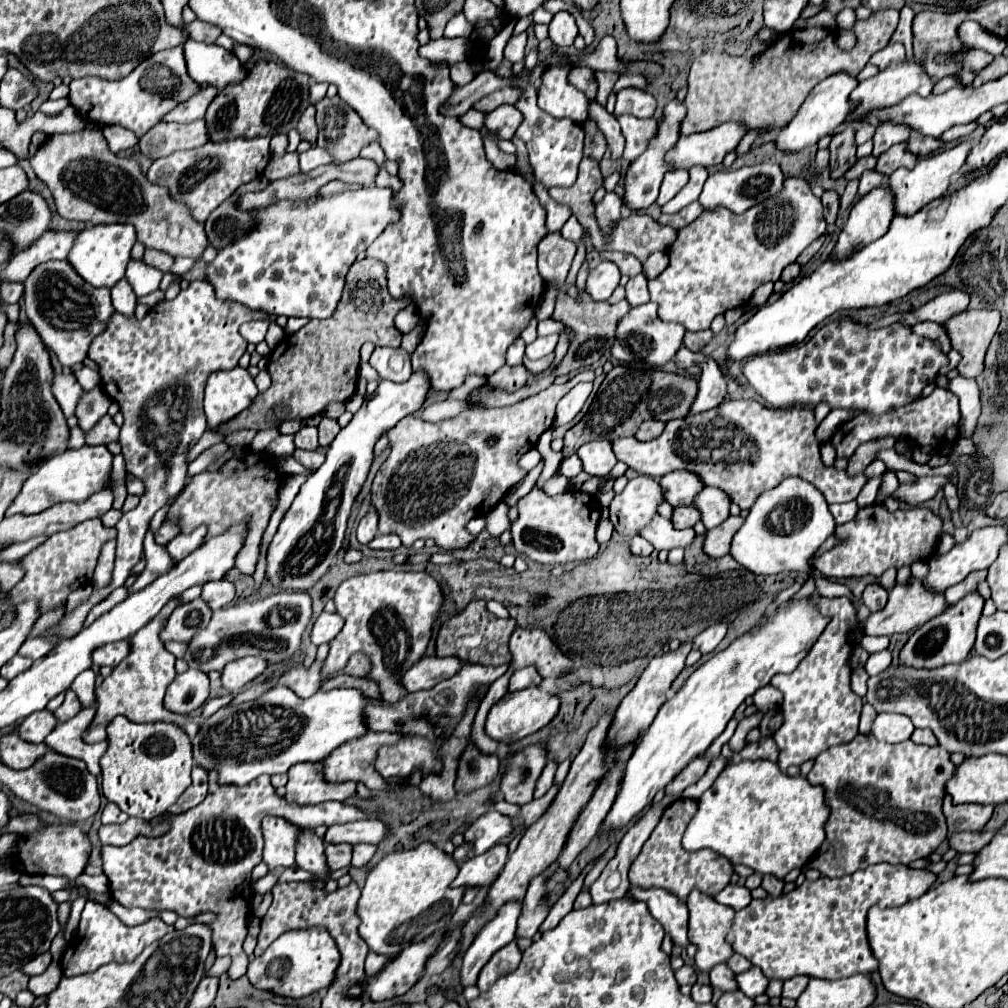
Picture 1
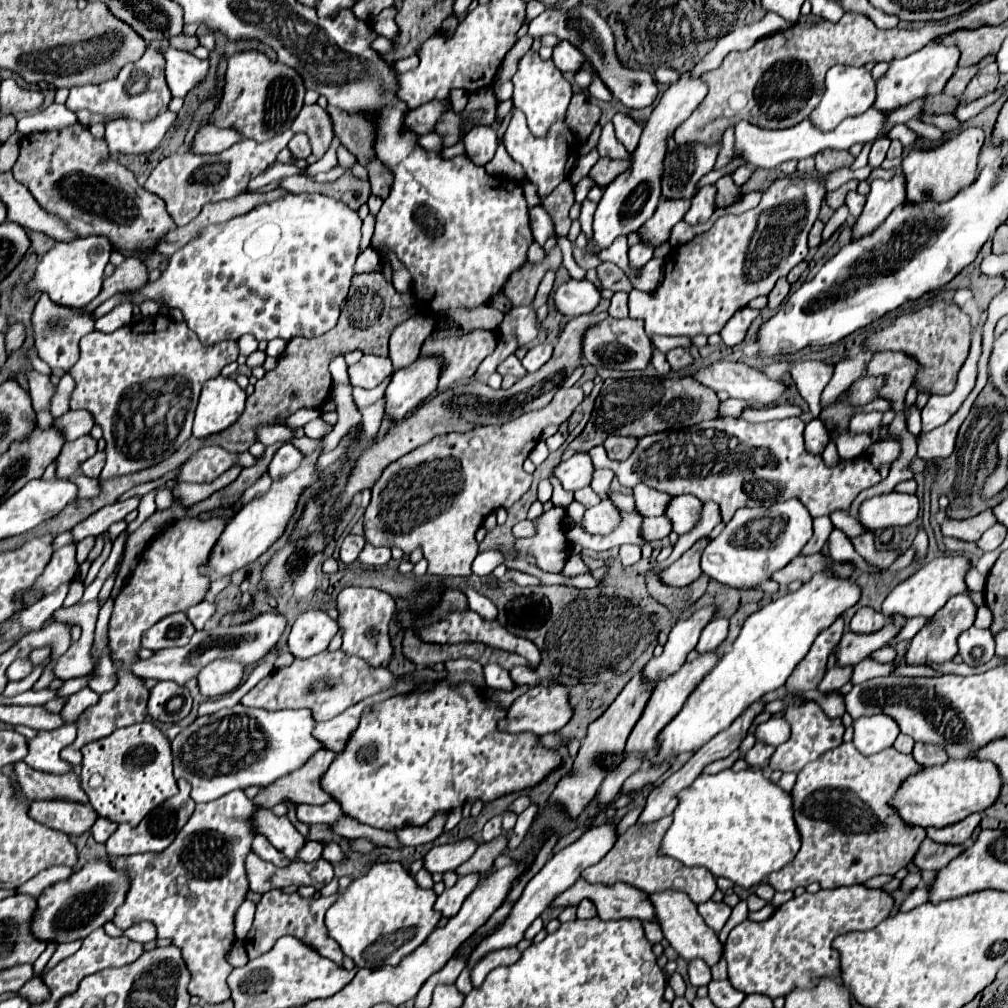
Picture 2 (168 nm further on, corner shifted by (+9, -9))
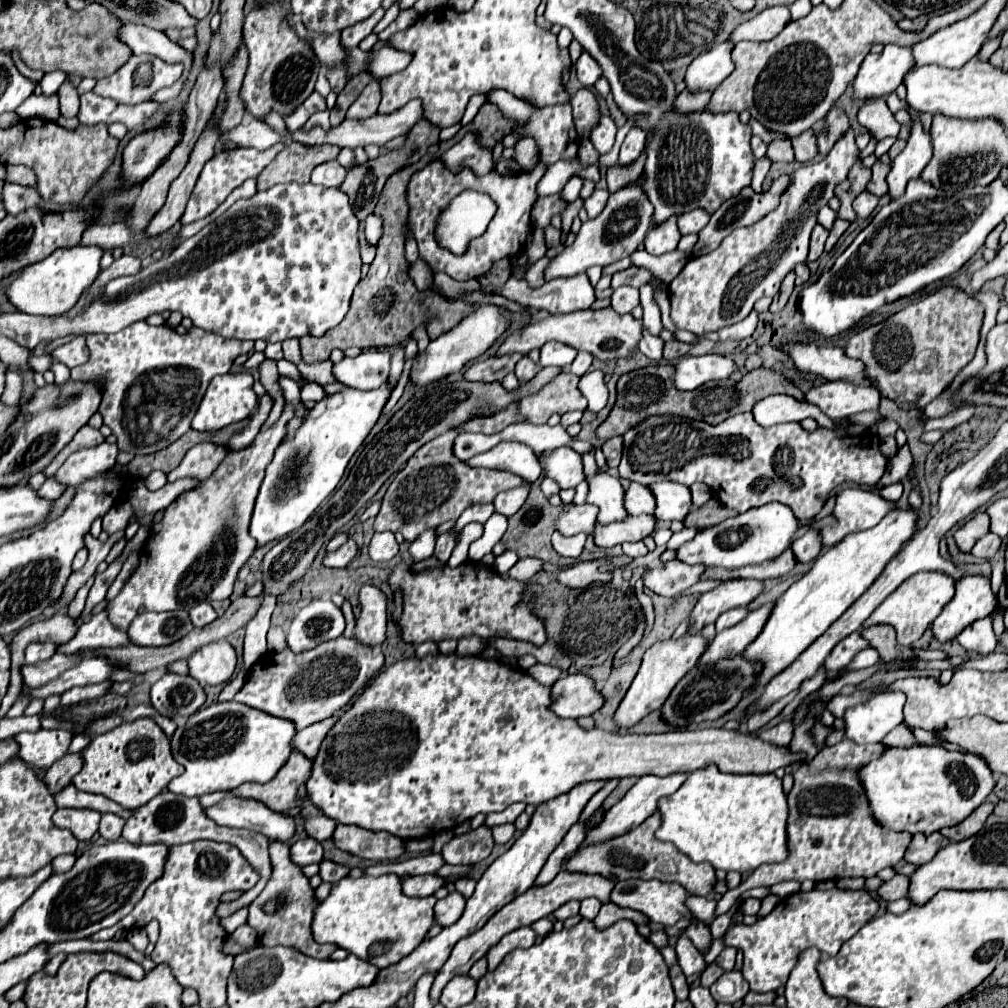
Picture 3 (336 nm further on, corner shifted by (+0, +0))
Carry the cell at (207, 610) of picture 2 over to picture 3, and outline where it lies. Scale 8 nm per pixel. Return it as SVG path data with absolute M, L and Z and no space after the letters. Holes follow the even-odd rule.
M201 602L201 604L197 604L195 608L191 608L189 616L191 616L191 622L193 622L197 628L201 628L201 626L211 624L211 622L217 618L217 612L213 610L213 606L211 606L209 602Z

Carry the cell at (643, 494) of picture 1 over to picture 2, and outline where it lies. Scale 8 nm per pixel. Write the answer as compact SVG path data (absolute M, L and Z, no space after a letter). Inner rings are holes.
M602 499L596 507L586 509L580 525L586 533L608 533L608 529L616 527L616 521L620 521L616 507L608 499Z

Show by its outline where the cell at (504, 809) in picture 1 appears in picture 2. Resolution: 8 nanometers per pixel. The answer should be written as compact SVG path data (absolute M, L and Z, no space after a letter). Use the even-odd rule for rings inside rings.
M498 815L498 817L490 819L490 821L484 825L484 829L482 829L482 839L484 839L484 841L492 841L492 839L496 839L500 833L502 833L502 817Z

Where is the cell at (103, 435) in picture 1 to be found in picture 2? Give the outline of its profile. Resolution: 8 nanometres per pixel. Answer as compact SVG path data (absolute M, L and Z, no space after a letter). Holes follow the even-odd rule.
M84 435L76 441L66 441L60 457L56 459L56 477L72 477L72 473L78 471L80 463L96 453L96 439L90 435Z

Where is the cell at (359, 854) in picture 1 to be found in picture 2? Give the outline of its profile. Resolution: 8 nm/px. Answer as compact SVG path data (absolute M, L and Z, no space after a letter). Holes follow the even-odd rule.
M326 843L324 853L322 853L322 859L330 861L330 863L338 863L338 861L344 859L344 853L342 853L342 849L336 843Z

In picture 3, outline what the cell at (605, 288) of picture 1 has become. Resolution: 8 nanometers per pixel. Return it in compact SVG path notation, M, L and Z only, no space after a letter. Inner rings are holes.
M585 272L569 278L557 278L545 282L541 288L531 290L525 280L509 278L501 288L485 288L495 294L503 294L507 300L513 300L523 306L543 308L551 314L567 314L575 310L591 308L595 302L595 288L591 286Z

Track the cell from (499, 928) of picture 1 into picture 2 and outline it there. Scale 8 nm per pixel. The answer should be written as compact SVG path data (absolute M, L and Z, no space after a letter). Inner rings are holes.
M604 823L604 825L598 825L598 827L588 829L576 843L572 843L570 847L562 849L560 853L556 853L556 855L542 867L542 871L530 879L530 883L526 885L526 889L524 889L524 893L522 893L522 897L516 901L516 905L514 905L514 909L510 911L510 915L506 917L506 921L504 921L490 937L486 937L486 939L474 949L474 953L470 955L468 965L474 967L478 959L482 959L486 953L490 953L490 951L494 951L494 949L516 945L516 943L524 937L524 931L528 929L528 925L550 905L552 897L556 897L556 893L562 893L564 889L568 889L568 887L580 877L580 873L582 873L586 867L598 863L598 861L614 847L616 839L618 839L616 825Z

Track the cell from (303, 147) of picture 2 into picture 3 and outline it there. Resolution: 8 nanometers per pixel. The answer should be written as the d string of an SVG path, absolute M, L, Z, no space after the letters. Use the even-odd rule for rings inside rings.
M289 144L285 146L273 164L261 172L257 178L259 190L267 190L275 184L285 184L285 182L309 182L311 170L327 160L333 160L337 156L339 148L333 148L331 144L323 144L321 148L305 148L305 144Z

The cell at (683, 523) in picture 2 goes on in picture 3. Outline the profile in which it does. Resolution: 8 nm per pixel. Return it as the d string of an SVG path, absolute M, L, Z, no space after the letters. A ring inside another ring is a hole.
M661 482L661 484L651 484L649 488L657 500L657 508L655 508L657 520L669 520L669 522L685 520L685 516L693 508L689 486Z

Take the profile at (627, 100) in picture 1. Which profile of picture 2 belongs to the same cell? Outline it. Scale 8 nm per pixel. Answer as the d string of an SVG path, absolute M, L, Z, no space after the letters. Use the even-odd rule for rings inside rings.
M616 113L614 119L614 133L616 133L616 139L626 147L626 151L632 155L638 141L640 141L640 135L642 135L642 129L634 123L632 117L628 115L622 115L622 113Z

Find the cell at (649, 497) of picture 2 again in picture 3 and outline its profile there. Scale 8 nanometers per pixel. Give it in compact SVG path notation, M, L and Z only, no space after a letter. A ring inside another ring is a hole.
M631 482L625 494L625 508L631 516L651 514L655 508L655 502L653 502L653 492L649 492L649 486Z

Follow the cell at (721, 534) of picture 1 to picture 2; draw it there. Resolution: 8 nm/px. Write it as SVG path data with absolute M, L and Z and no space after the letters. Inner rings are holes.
M708 539L696 541L678 561L660 573L660 581L668 587L686 587L694 583L700 577L700 549L706 543Z

